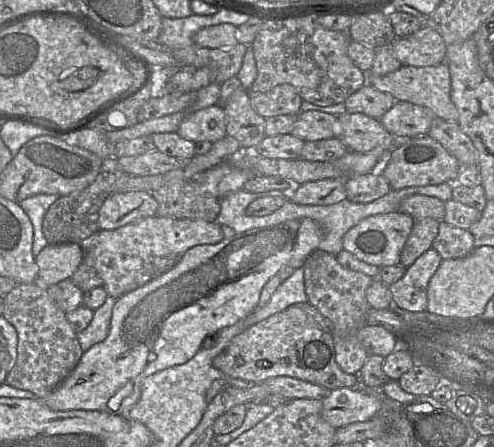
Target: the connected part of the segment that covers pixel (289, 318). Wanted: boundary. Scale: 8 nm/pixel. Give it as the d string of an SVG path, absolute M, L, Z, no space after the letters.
M309 302L295 303L236 335L212 361L231 378L263 383L275 376L290 376L328 390L360 385L359 375L343 371L336 362L330 323Z

